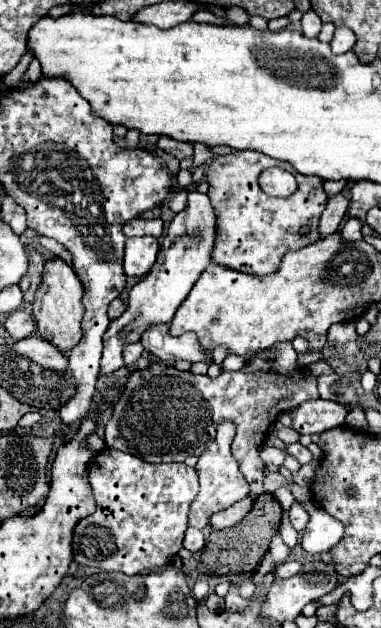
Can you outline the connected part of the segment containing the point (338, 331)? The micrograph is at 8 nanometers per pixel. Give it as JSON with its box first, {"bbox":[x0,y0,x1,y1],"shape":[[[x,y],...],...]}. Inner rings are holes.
{"bbox":[327,322,357,346],"shape":[[[339,322],[339,324],[333,324],[329,328],[329,334],[327,334],[327,342],[331,346],[341,346],[341,344],[347,344],[351,340],[357,340],[357,332],[355,332],[355,322]]]}

